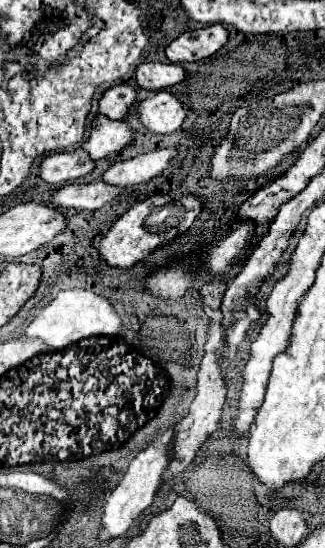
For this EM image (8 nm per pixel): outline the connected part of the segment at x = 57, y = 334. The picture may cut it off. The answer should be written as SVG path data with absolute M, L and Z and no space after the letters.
M64 290L32 318L32 322L26 326L26 336L40 338L46 346L56 350L56 348L66 348L78 342L80 338L94 336L94 334L116 336L120 334L120 328L122 322L106 298L96 296L94 292L88 290Z

